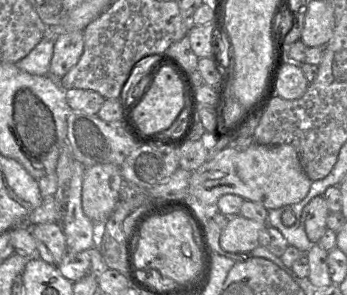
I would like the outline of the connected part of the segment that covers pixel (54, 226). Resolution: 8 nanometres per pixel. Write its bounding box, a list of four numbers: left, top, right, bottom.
[29,223,67,266]

